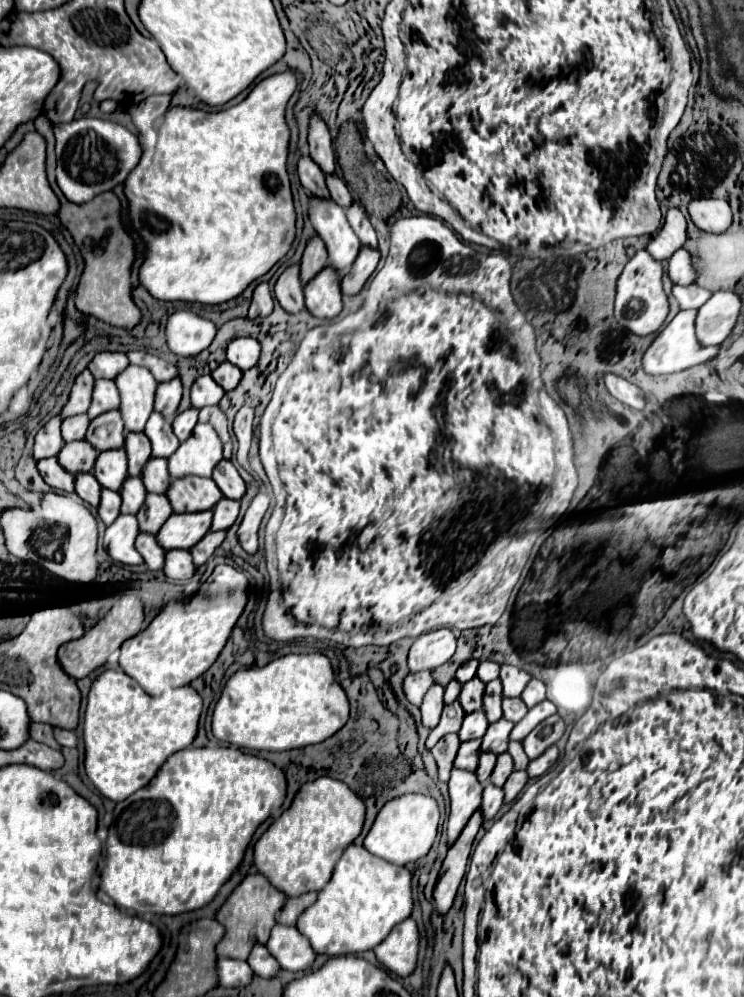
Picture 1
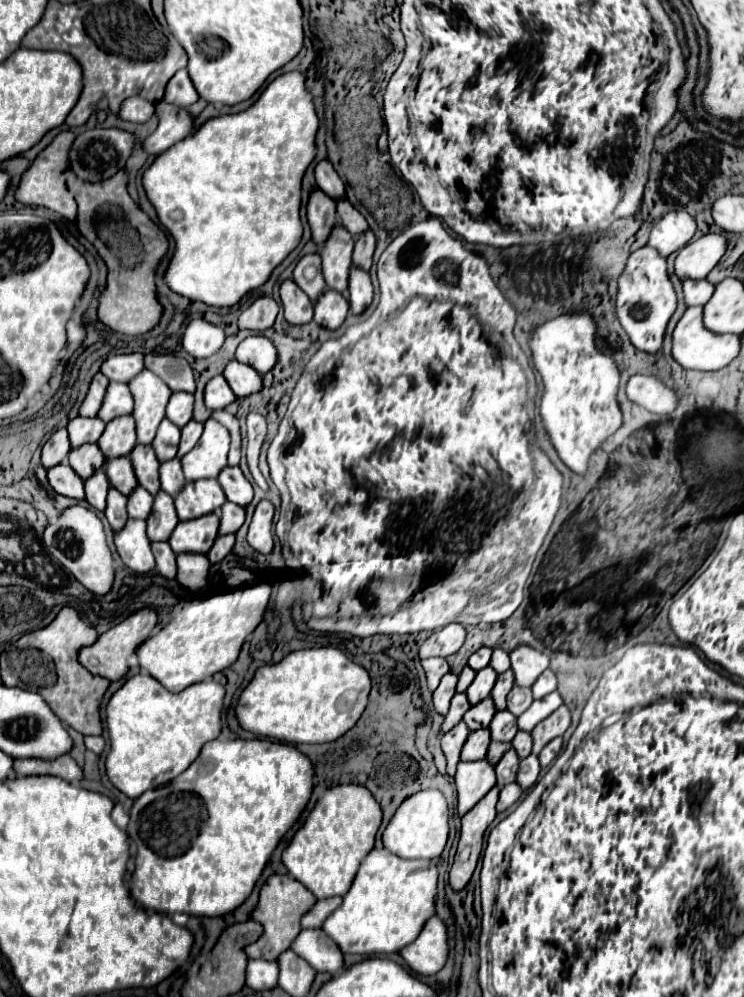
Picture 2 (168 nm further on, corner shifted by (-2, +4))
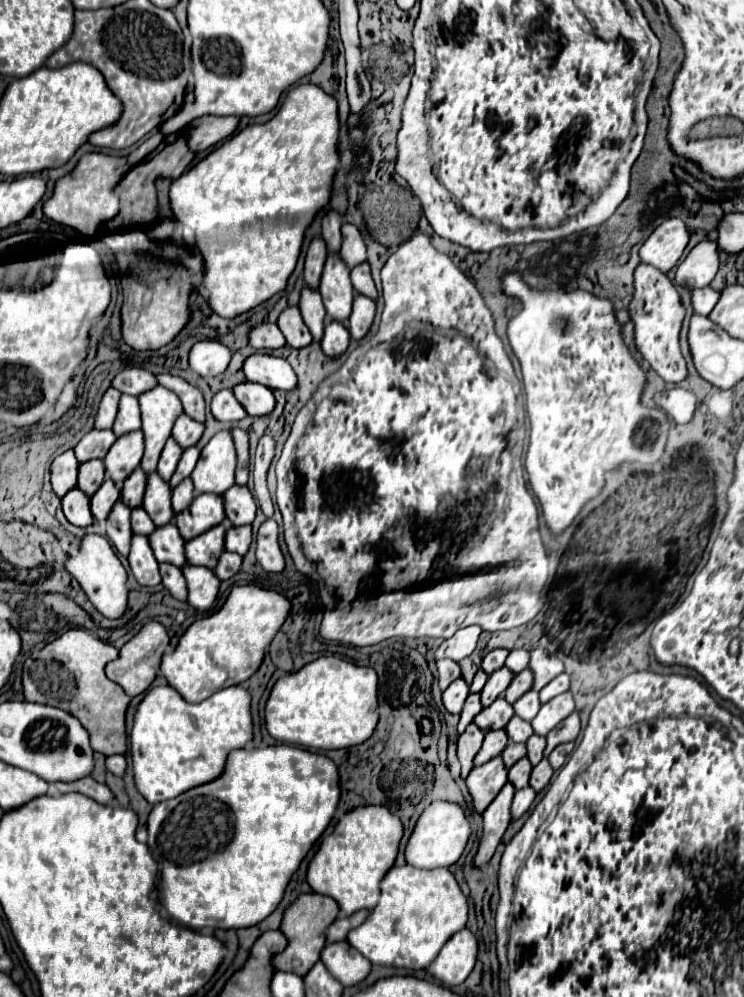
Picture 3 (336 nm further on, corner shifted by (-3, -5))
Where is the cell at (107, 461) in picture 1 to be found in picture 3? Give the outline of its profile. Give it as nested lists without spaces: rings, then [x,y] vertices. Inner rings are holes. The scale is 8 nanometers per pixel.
[[[135,469],[123,483],[123,493],[121,499],[127,507],[135,509],[141,507],[143,501],[143,493],[145,493],[145,485],[147,485],[147,475],[141,469]]]

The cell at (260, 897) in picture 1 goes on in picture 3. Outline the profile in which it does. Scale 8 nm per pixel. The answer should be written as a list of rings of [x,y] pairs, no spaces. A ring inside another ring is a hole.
[[[305,893],[299,895],[299,899],[285,911],[283,917],[283,925],[281,931],[285,933],[285,937],[289,939],[289,947],[273,957],[273,967],[279,971],[289,971],[295,975],[307,975],[307,971],[313,969],[313,963],[317,963],[321,959],[321,951],[327,945],[325,939],[325,927],[329,927],[329,923],[333,923],[333,919],[337,919],[339,915],[339,907],[337,901],[319,893]]]

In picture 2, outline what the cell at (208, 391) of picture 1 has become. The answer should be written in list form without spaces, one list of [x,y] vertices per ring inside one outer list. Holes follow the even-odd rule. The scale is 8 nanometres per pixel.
[[[218,374],[214,376],[204,390],[204,404],[208,410],[222,410],[228,404],[232,404],[236,400],[236,394],[230,390],[230,386],[226,384],[224,376]]]

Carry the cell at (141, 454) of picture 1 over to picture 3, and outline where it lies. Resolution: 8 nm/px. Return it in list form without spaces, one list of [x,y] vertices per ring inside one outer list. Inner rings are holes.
[[[151,473],[147,479],[147,491],[143,497],[143,509],[155,523],[155,527],[161,527],[163,523],[173,523],[175,513],[171,509],[171,489],[169,483],[159,479],[157,473]]]

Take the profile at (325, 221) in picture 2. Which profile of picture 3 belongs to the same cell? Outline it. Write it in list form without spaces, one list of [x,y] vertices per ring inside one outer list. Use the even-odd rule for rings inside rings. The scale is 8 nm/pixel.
[[[313,239],[305,257],[305,283],[309,289],[317,289],[319,287],[319,279],[323,273],[323,265],[327,259],[327,251],[325,251],[325,241]]]

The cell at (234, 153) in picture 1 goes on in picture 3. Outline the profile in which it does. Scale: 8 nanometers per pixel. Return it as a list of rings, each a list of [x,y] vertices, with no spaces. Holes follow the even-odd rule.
[[[297,85],[293,89],[289,89],[287,99],[283,101],[279,113],[263,125],[251,125],[243,131],[239,131],[237,135],[233,135],[231,139],[227,139],[223,145],[219,145],[209,157],[205,157],[203,161],[199,161],[179,179],[173,181],[169,197],[171,197],[171,205],[173,205],[173,213],[175,219],[182,226],[197,225],[194,227],[196,232],[195,245],[201,253],[201,257],[205,259],[205,277],[201,281],[201,287],[205,287],[211,295],[209,295],[209,305],[213,307],[213,311],[221,317],[237,317],[241,313],[247,313],[249,309],[265,303],[267,299],[271,299],[275,293],[283,291],[287,287],[287,281],[297,265],[299,253],[301,253],[301,245],[303,245],[303,237],[305,231],[309,227],[309,223],[313,221],[313,217],[317,215],[321,209],[327,207],[331,195],[333,195],[333,181],[335,181],[335,173],[339,169],[339,107],[337,107],[337,99],[329,93],[325,93],[323,89],[319,89],[317,85]]]

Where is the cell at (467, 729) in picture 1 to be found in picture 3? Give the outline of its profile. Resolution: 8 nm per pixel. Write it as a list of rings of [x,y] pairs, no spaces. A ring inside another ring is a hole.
[[[499,697],[497,701],[493,701],[489,707],[485,707],[477,717],[475,723],[481,727],[483,733],[493,731],[493,729],[503,729],[505,723],[509,723],[509,719],[515,715],[513,705],[507,703],[503,697]]]

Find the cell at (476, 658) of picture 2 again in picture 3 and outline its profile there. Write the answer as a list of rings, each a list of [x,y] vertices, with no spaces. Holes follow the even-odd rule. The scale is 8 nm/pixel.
[[[495,649],[495,651],[487,653],[487,655],[485,655],[485,659],[483,659],[483,671],[491,675],[493,671],[501,669],[501,667],[505,665],[507,655],[509,655],[509,651],[507,651],[507,649]]]

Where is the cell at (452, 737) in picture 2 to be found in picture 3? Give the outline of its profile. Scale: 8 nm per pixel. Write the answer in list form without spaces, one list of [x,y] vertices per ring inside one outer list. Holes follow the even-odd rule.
[[[471,723],[465,733],[459,737],[459,743],[457,743],[457,755],[459,755],[459,761],[461,761],[461,777],[465,779],[469,775],[469,771],[473,769],[473,759],[477,755],[477,751],[481,749],[481,743],[483,743],[483,731]]]

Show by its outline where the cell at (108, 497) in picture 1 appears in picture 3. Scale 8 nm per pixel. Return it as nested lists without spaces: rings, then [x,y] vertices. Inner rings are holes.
[[[119,499],[119,503],[109,513],[107,527],[105,527],[109,541],[125,557],[129,555],[129,545],[131,545],[131,537],[133,537],[133,531],[131,531],[131,525],[129,525],[129,517],[131,517],[131,509],[125,507],[125,503],[121,503],[121,499]]]

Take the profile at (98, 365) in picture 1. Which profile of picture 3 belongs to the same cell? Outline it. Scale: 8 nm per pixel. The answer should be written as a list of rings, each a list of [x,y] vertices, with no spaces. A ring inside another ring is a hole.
[[[123,369],[115,379],[113,379],[113,387],[121,393],[127,393],[127,395],[135,395],[139,397],[141,393],[153,389],[157,385],[157,377],[147,371],[147,369]]]

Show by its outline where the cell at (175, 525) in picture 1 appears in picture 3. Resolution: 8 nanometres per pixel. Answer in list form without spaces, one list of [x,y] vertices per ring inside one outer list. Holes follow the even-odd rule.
[[[217,525],[209,531],[205,531],[203,535],[191,539],[185,543],[185,555],[189,565],[201,565],[201,567],[209,567],[215,569],[219,555],[225,549],[225,525]]]

